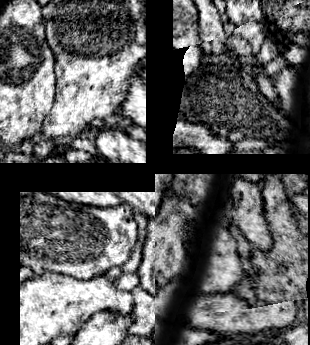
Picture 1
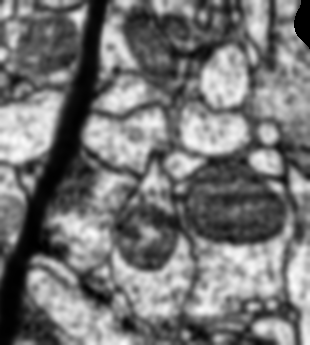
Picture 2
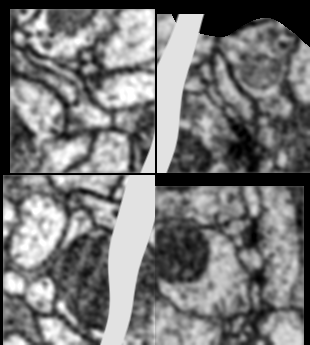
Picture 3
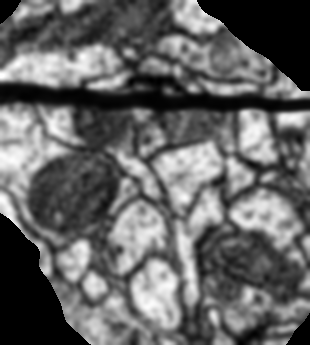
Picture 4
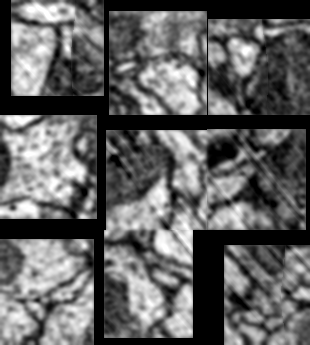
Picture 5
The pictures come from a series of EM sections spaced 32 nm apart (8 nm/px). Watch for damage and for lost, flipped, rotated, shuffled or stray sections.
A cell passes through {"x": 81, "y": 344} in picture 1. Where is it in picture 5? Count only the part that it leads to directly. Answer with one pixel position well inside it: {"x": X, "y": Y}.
{"x": 177, "y": 237}

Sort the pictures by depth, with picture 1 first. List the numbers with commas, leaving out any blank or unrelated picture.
1, 2, 3, 4, 5

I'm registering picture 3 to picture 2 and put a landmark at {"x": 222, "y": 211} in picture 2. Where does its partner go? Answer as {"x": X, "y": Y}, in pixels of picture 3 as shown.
{"x": 103, "y": 278}

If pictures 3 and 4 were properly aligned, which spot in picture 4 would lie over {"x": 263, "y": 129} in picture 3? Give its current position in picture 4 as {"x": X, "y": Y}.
{"x": 167, "y": 65}

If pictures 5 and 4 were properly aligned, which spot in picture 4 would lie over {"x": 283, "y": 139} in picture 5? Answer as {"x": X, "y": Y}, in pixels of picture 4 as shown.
{"x": 94, "y": 46}

